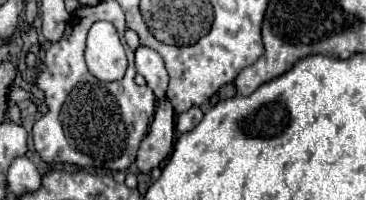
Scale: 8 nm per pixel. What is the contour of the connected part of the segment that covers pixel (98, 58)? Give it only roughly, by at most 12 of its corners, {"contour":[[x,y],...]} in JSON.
{"contour":[[98,21],[88,33],[86,63],[102,81],[118,81],[126,53],[116,29]]}

